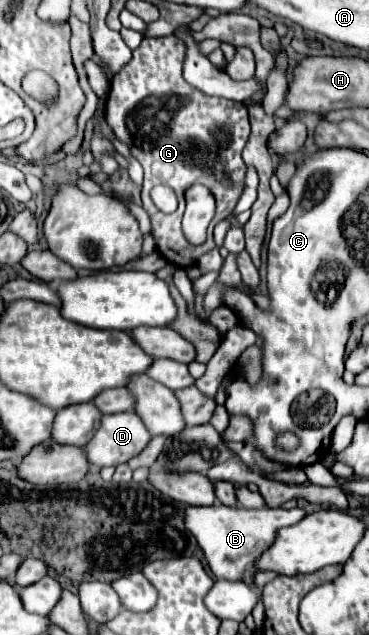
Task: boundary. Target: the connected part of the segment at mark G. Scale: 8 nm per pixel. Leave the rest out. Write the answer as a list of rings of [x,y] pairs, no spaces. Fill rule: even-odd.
[[[145,36],[141,46],[133,50],[131,62],[113,76],[105,106],[109,128],[119,142],[127,144],[131,156],[139,160],[145,170],[141,198],[143,208],[151,218],[157,250],[177,268],[193,266],[201,254],[215,246],[213,226],[231,214],[243,190],[245,162],[241,152],[251,134],[247,106],[227,98],[205,98],[199,90],[191,88],[181,76],[183,58],[185,44],[177,36]],[[157,184],[167,184],[175,190],[179,208],[173,214],[159,212],[149,198],[151,188]],[[193,184],[207,186],[217,202],[217,214],[209,226],[209,238],[201,246],[193,246],[181,232],[185,190]]]

